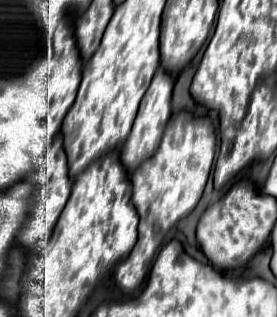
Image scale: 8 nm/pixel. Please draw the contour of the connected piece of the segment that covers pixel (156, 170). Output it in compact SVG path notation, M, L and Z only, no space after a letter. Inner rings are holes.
M179 111L167 121L157 151L131 173L131 201L139 215L139 239L131 253L115 265L113 275L121 289L135 291L149 273L161 245L157 225L173 225L177 219L187 217L201 199L215 157L215 141L215 129L209 117L193 117L189 111Z

